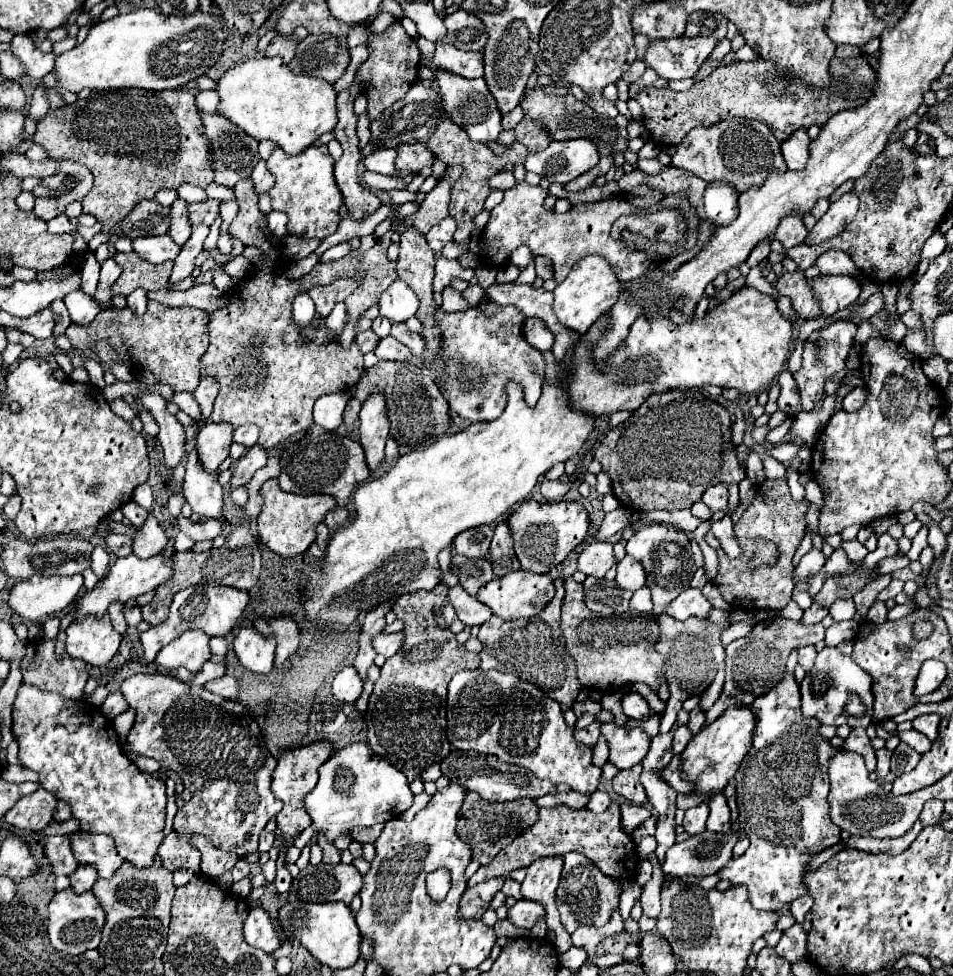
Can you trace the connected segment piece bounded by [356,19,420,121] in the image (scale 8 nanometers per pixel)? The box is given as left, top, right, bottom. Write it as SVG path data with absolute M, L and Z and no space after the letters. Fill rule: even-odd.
M396 19L388 31L382 35L370 35L368 37L368 49L370 57L360 65L356 75L362 79L362 93L368 95L368 115L370 121L374 121L384 109L388 109L394 101L404 97L412 83L418 77L418 63L420 63L420 49L416 41L404 31L400 25L400 19Z

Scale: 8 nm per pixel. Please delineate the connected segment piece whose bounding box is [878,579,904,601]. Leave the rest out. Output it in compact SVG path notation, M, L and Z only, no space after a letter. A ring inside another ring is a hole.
M892 579L890 581L890 585L880 593L880 597L878 597L878 601L888 601L888 599L894 599L900 591L902 591L902 587L904 587L904 583L902 581L898 581L898 579Z

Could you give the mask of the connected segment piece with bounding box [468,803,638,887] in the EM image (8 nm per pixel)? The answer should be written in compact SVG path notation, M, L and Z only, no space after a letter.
M612 803L604 813L594 815L590 809L571 809L566 805L554 807L554 809L540 809L540 819L532 829L526 829L522 835L512 841L506 849L502 849L490 863L488 869L478 869L468 879L468 887L492 879L508 875L514 869L528 867L532 861L540 857L552 857L552 855L566 855L568 851L584 853L590 861L594 861L608 877L614 877L616 881L632 879L636 875L636 845L632 843L632 837L626 835L626 831L620 825L620 805Z

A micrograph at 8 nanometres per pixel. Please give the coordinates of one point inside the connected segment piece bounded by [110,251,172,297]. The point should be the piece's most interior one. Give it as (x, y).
(138, 273)

